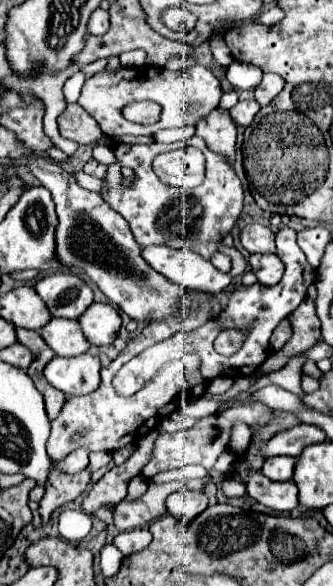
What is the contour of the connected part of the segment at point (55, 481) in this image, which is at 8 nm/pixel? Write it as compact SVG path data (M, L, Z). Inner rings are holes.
M52 469L50 477L48 477L46 493L40 499L40 509L38 509L40 517L42 517L42 525L48 523L54 509L58 509L64 503L74 501L78 495L82 495L88 481L90 481L88 469L84 469L82 473L76 473L76 475L64 475L64 473L56 473Z

